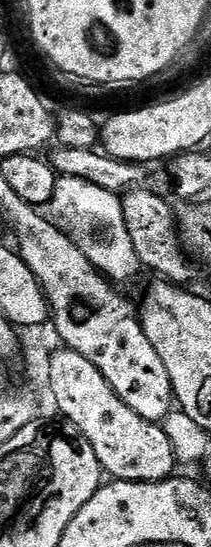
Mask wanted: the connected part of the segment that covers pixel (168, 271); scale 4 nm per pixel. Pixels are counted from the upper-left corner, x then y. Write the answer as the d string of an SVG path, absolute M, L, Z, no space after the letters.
M142 186L130 189L121 201L125 228L143 267L154 270L154 274L167 283L189 285L188 282L194 278L194 270L186 264L184 254L180 250L182 244L180 236L176 234L176 222L169 204L160 195L144 190Z

